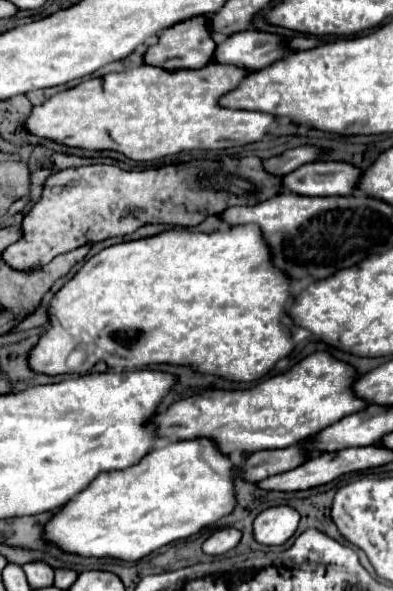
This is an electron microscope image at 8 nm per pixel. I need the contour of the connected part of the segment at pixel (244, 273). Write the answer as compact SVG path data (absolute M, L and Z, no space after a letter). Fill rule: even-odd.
M243 225L239 229L227 229L227 231L215 231L211 235L207 233L193 233L189 229L169 229L163 231L155 237L147 237L147 239L139 239L139 241L127 241L127 243L119 243L113 247L103 249L101 253L97 253L95 257L91 257L77 273L71 281L67 281L57 293L55 297L49 301L47 307L47 315L49 315L49 329L39 337L39 341L35 343L35 347L29 351L27 355L27 365L33 373L37 375L65 375L65 373L87 373L97 361L105 361L109 369L119 371L119 369L141 369L141 367L149 367L149 365L181 365L181 367L189 367L195 373L201 375L215 375L221 377L225 381L235 381L235 383L249 383L249 381L257 381L261 379L271 367L273 363L277 363L279 359L287 357L293 349L291 343L291 333L287 329L283 329L281 319L287 313L287 307L291 303L293 297L289 293L289 285L291 281L287 281L287 277L283 277L281 273L275 273L275 269L271 269L271 265L267 265L267 245L263 245L263 241L259 241L259 229L255 229L255 225ZM75 351L83 351L85 359L79 367L69 367L67 359L71 353Z

